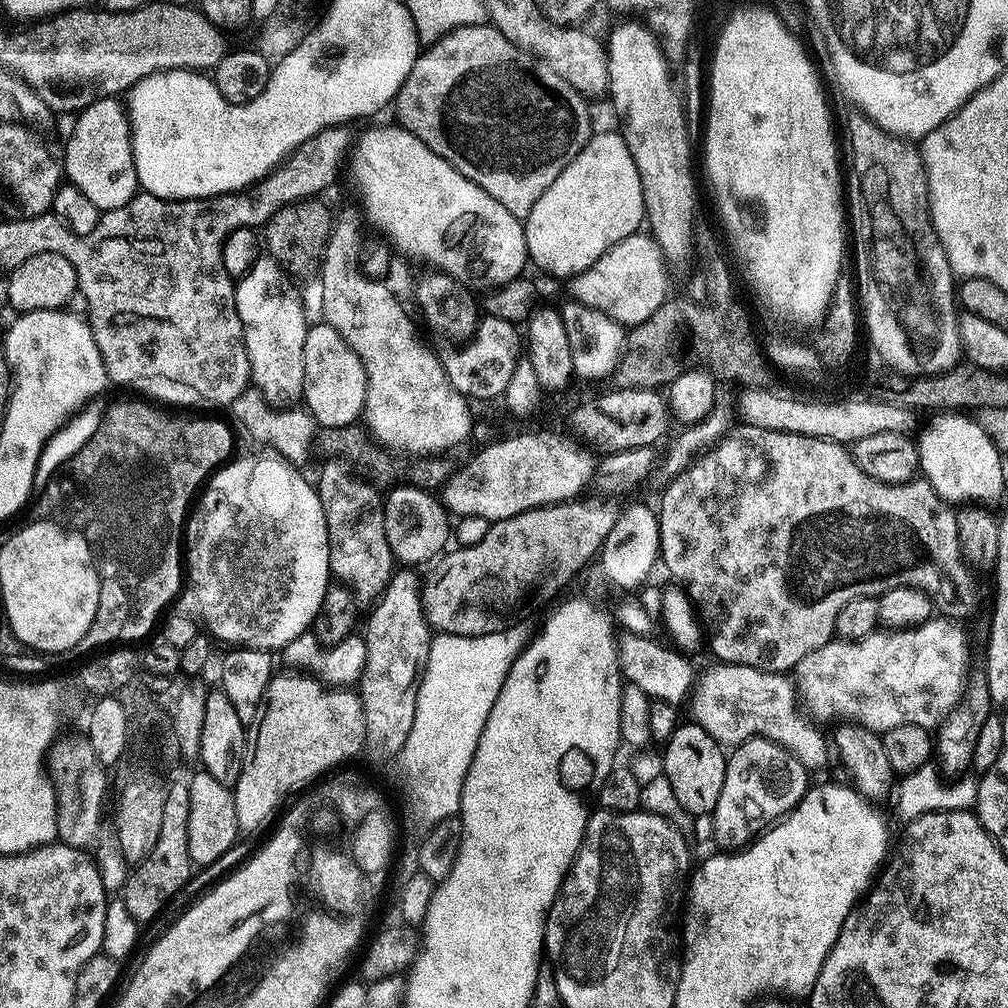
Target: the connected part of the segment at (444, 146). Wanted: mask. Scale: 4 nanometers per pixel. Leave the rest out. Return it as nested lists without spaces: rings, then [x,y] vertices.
[[[485,22],[465,28],[455,28],[450,34],[425,47],[421,51],[420,57],[414,62],[406,82],[400,87],[400,93],[397,94],[394,101],[396,116],[400,119],[397,120],[399,127],[405,128],[407,132],[414,134],[422,142],[426,142],[426,146],[430,146],[430,150],[434,150],[434,154],[446,158],[446,162],[450,162],[463,176],[470,178],[470,182],[474,182],[482,190],[486,190],[486,194],[490,194],[490,198],[494,198],[499,204],[506,206],[506,210],[510,210],[510,214],[525,212],[528,216],[534,202],[538,202],[538,198],[542,198],[542,194],[546,194],[546,190],[550,190],[550,186],[554,186],[554,180],[562,174],[562,170],[566,170],[566,166],[570,166],[570,162],[574,162],[574,158],[578,158],[580,151],[586,147],[594,135],[592,116],[588,113],[587,102],[584,101],[587,99],[575,88],[571,88],[556,73],[555,67],[548,66],[545,67],[548,68],[545,72],[540,72],[539,66],[541,67],[537,57],[514,42],[510,42],[510,38],[503,36],[497,28],[492,27],[491,23]]]

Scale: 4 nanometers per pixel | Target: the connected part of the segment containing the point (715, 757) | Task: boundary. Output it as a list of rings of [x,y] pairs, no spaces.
[[[695,722],[681,723],[672,731],[672,737],[663,745],[664,777],[669,780],[673,790],[673,796],[681,809],[685,808],[692,818],[698,816],[711,816],[718,806],[718,794],[720,783],[726,778],[726,766],[728,765],[725,751],[716,743],[716,740],[705,728]]]

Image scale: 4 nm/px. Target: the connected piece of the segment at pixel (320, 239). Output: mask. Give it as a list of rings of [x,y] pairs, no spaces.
[[[313,198],[287,204],[263,225],[262,240],[266,245],[267,255],[273,256],[293,277],[308,276],[311,272],[313,275],[324,259],[324,248],[332,233],[334,212],[322,201],[323,199]]]

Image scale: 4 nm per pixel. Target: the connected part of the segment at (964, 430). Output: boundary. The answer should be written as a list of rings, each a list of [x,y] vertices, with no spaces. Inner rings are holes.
[[[944,410],[932,420],[932,425],[918,436],[920,450],[919,471],[923,479],[932,483],[941,498],[949,502],[992,502],[1004,492],[1004,464],[1002,453],[987,436],[979,419],[956,410]]]

